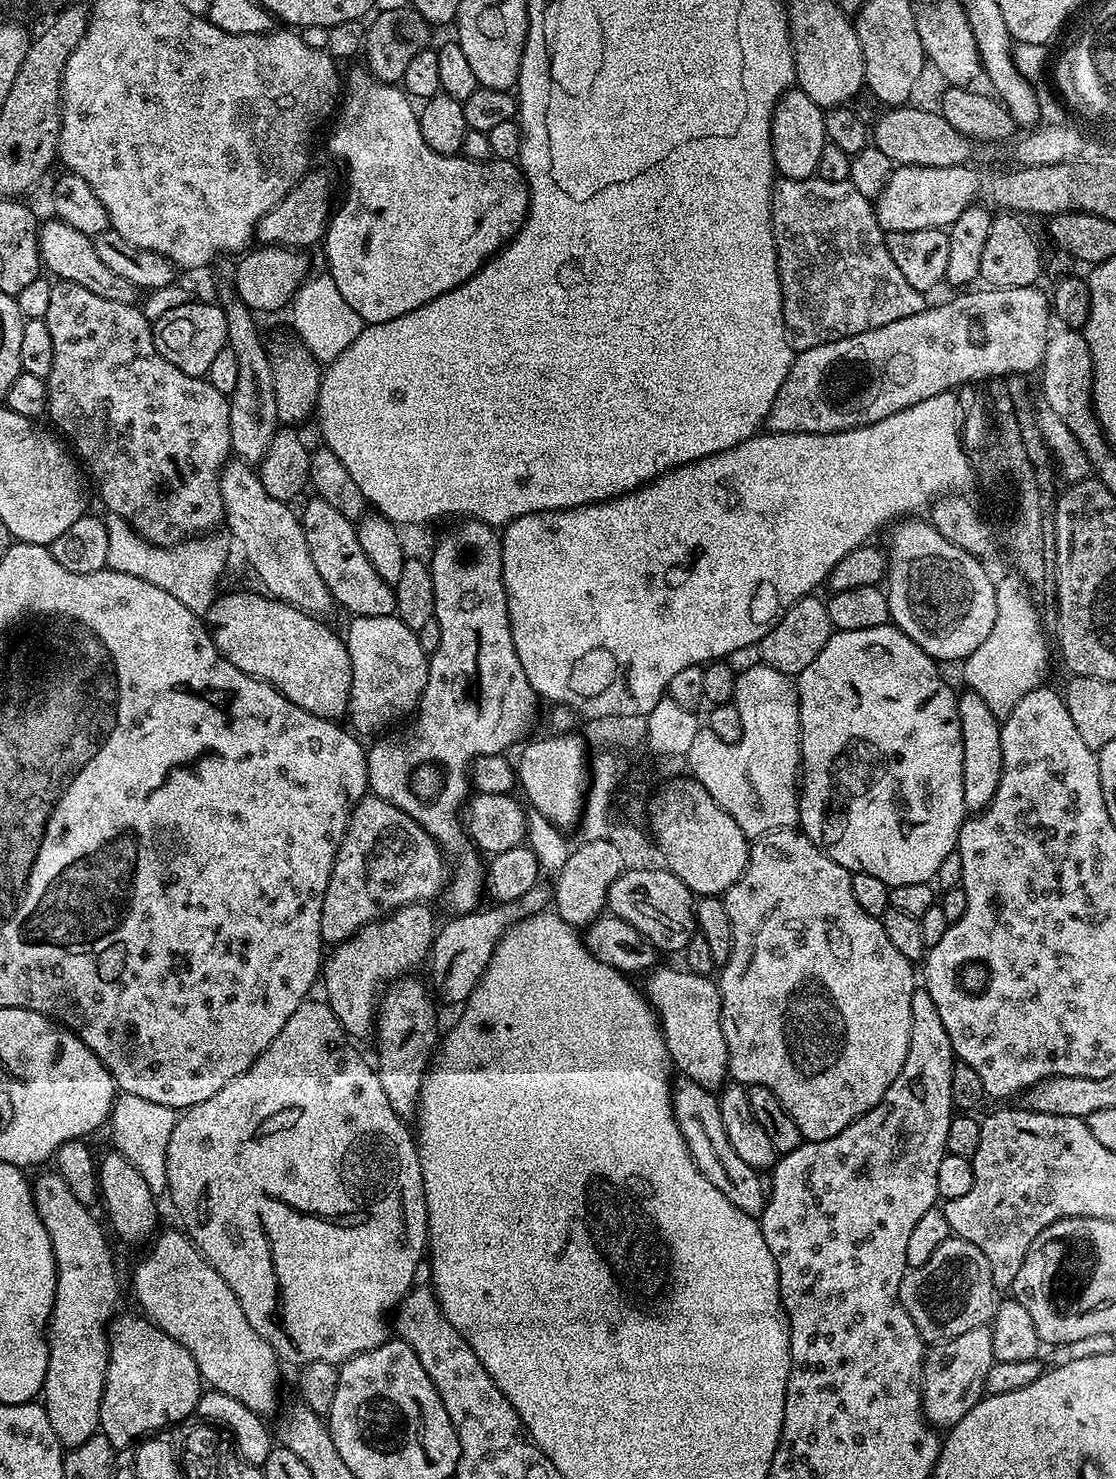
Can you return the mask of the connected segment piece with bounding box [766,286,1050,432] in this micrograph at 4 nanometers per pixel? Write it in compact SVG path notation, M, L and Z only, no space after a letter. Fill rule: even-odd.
M981 287L981 292L964 290L953 300L940 304L937 308L926 306L918 314L910 314L910 318L898 318L898 322L890 322L886 326L878 326L874 330L866 330L862 334L854 334L846 338L838 338L834 342L826 342L822 346L805 348L795 353L792 365L788 371L786 382L782 382L782 390L778 390L774 406L770 410L766 424L772 432L845 432L851 428L861 428L867 424L878 422L882 418L890 418L890 414L898 414L898 410L906 410L926 398L934 398L934 394L951 392L955 388L964 388L975 380L988 380L991 376L1005 378L1017 374L1035 373L1044 363L1046 346L1050 335L1048 316L1050 320L1050 300L1047 295L1039 292L1039 287L1026 288L995 288Z

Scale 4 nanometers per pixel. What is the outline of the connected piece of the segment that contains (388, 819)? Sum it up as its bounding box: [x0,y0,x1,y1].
[320,794,446,945]

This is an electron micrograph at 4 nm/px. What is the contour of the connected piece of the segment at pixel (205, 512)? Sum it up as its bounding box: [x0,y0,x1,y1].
[43,280,232,545]

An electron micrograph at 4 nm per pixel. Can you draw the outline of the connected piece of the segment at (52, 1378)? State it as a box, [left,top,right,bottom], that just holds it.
[31,1170,120,1449]

